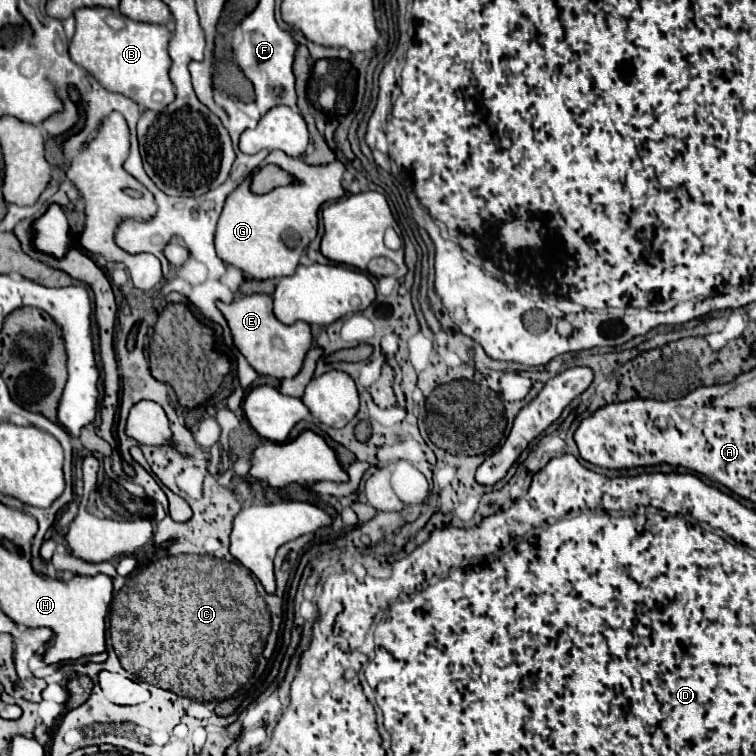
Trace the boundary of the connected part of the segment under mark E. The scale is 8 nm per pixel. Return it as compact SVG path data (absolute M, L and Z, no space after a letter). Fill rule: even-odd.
M266 294L242 296L242 298L236 298L232 304L216 302L216 308L222 312L222 316L230 326L234 346L258 374L284 380L284 378L294 378L300 372L306 352L310 350L310 344L312 344L310 326L306 322L294 322L292 326L284 326L272 314L272 298ZM274 334L278 334L284 340L284 350L276 350L270 346L270 336Z

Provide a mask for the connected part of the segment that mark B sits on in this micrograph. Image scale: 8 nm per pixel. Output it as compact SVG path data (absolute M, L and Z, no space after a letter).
M78 8L74 12L76 34L70 42L70 58L86 68L106 90L124 94L140 106L160 112L174 102L174 84L168 76L170 30L164 24L136 22L112 8Z

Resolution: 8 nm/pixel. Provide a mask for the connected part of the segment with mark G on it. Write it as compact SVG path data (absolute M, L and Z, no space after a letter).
M276 150L272 152L271 159L269 153L260 165L263 167L268 164L286 170L292 176L292 182L288 186L278 186L266 194L254 194L250 192L252 180L246 178L226 198L224 210L216 226L216 252L222 258L222 262L244 270L256 280L292 276L298 268L302 248L288 248L282 242L280 232L292 228L300 234L302 244L308 246L318 230L318 208L322 206L322 202L344 196L344 164L340 160L334 160L332 164L324 166L310 166L299 157L293 158L281 150Z

